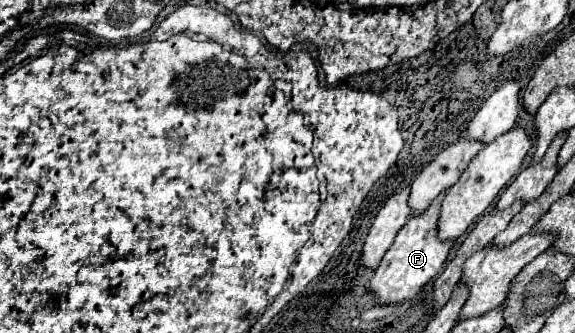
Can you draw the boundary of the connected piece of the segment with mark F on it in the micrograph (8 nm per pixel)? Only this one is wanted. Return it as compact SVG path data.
M443 194L429 206L429 210L421 216L413 216L395 236L395 242L385 252L379 268L371 278L371 292L379 300L379 304L401 304L405 300L415 298L415 294L441 270L445 264L449 250L453 246L451 240L439 242L437 240L437 218L441 208Z

